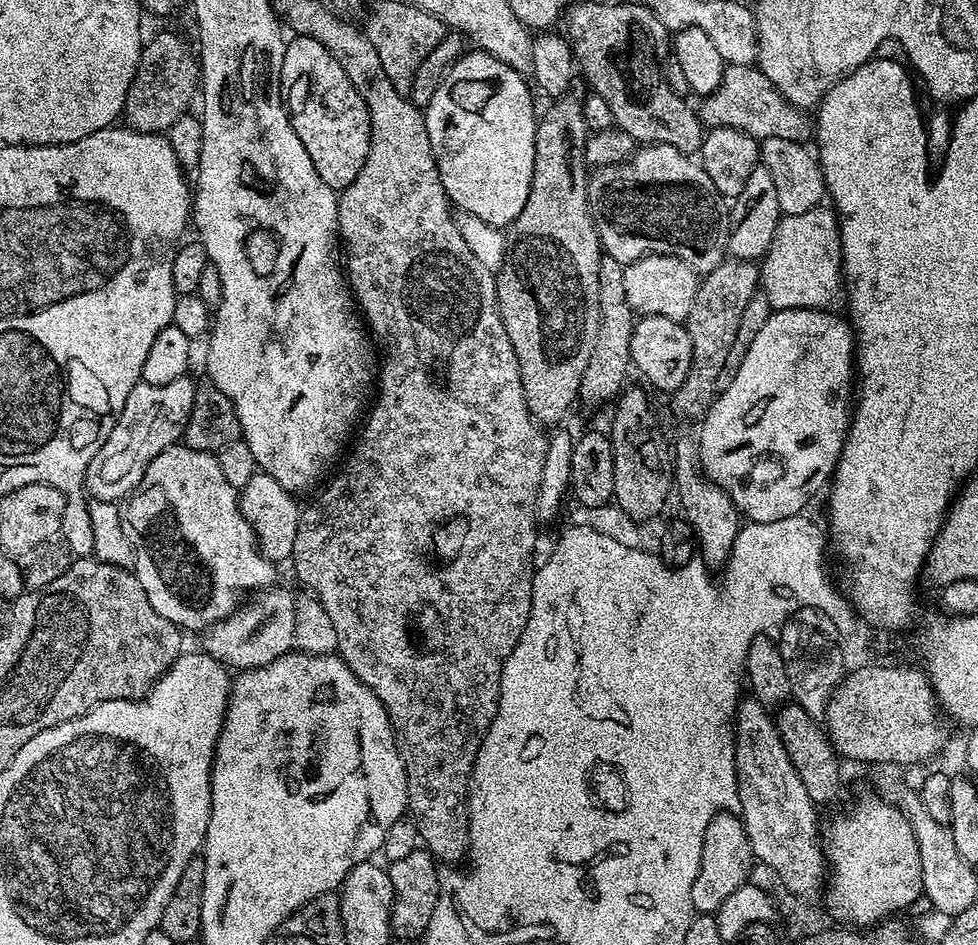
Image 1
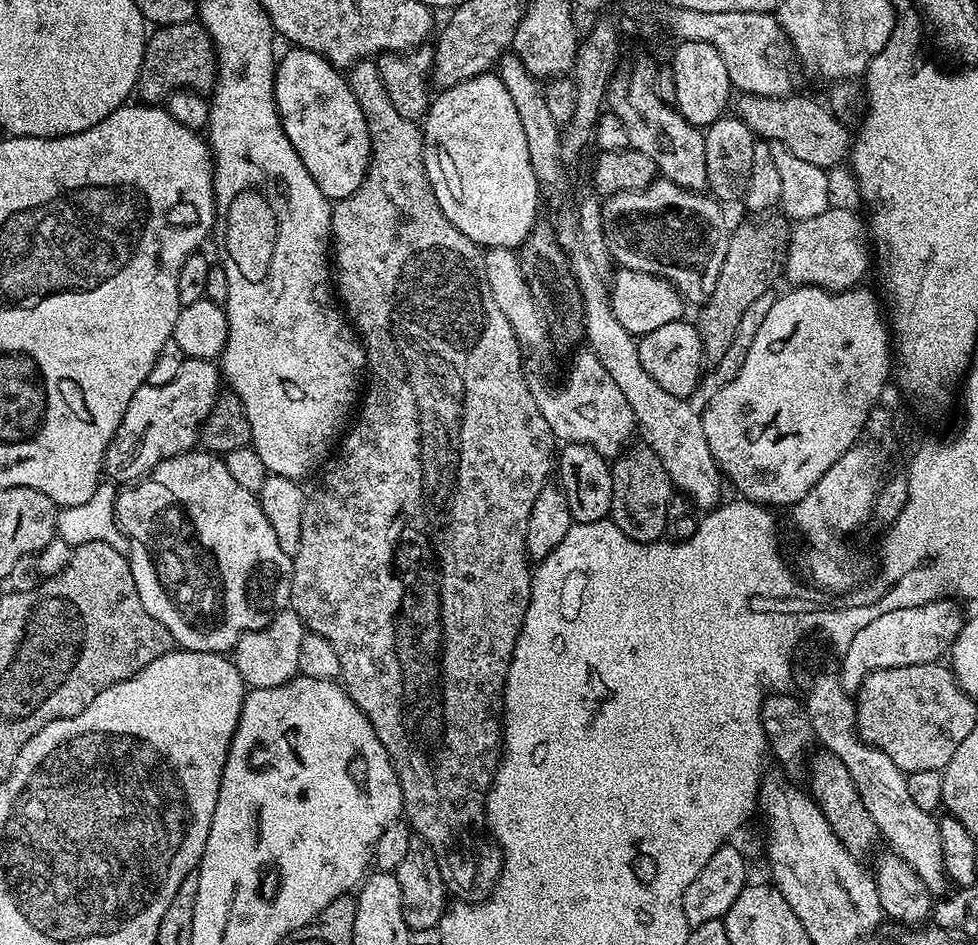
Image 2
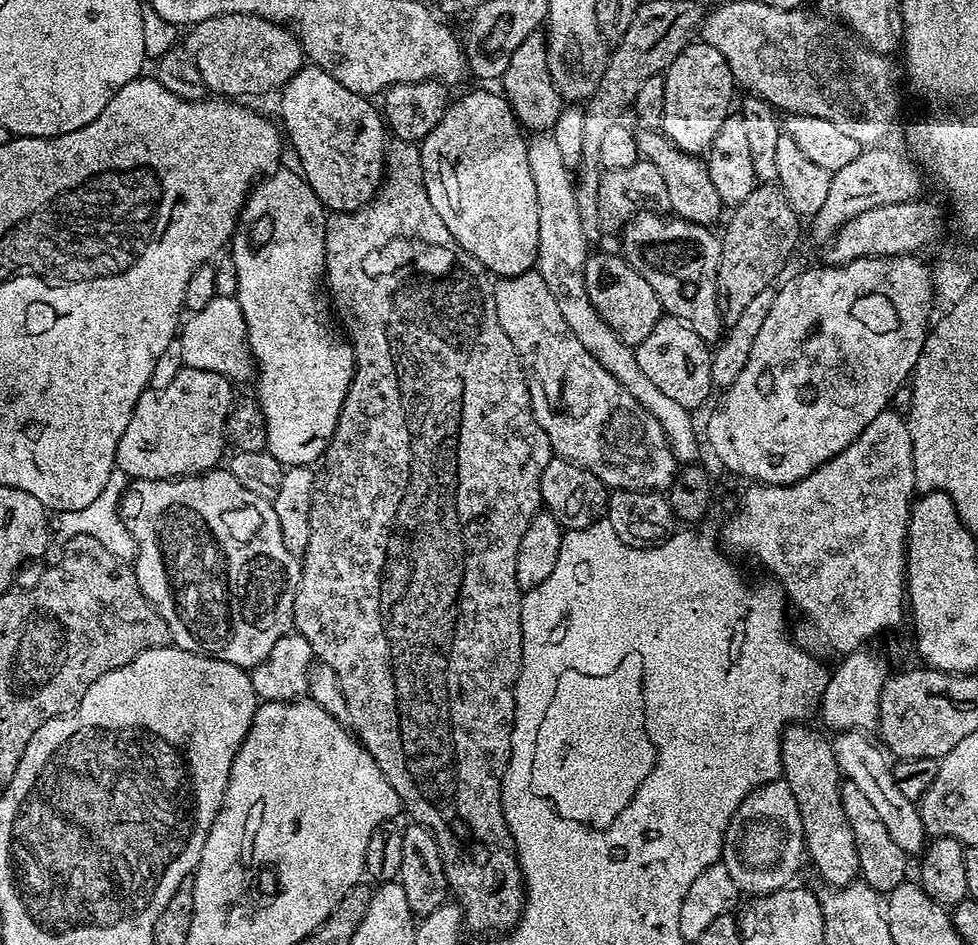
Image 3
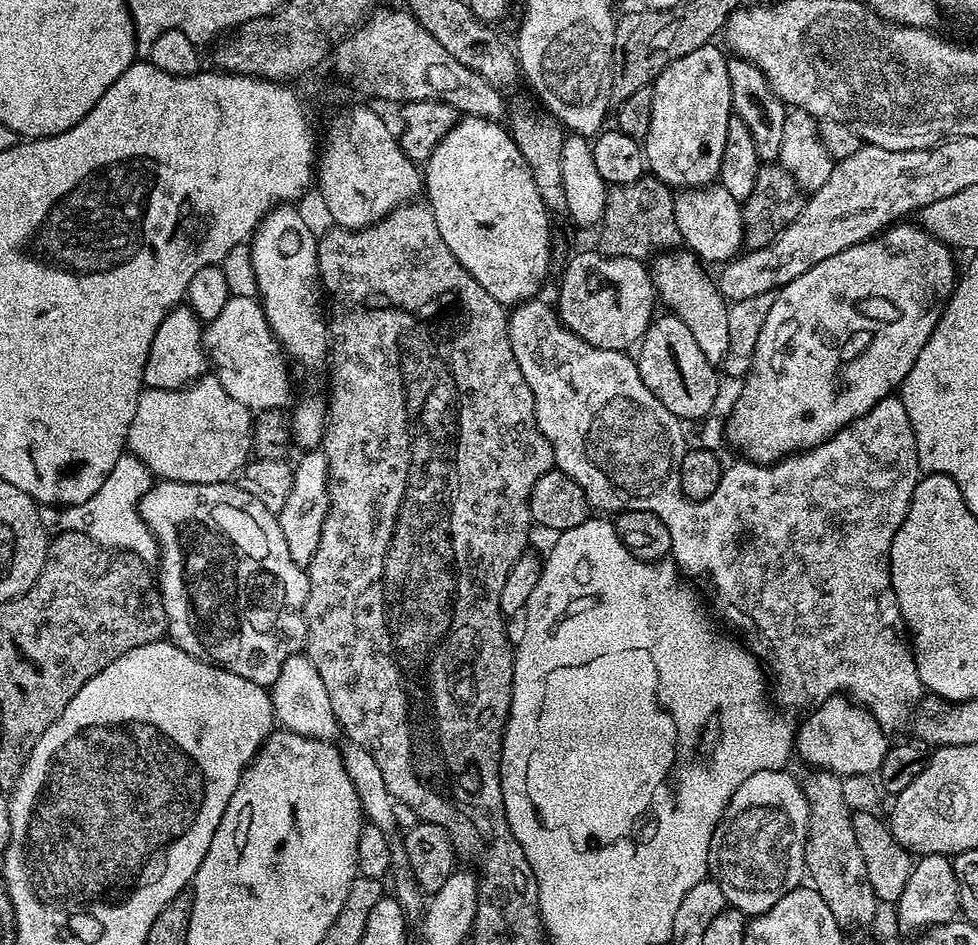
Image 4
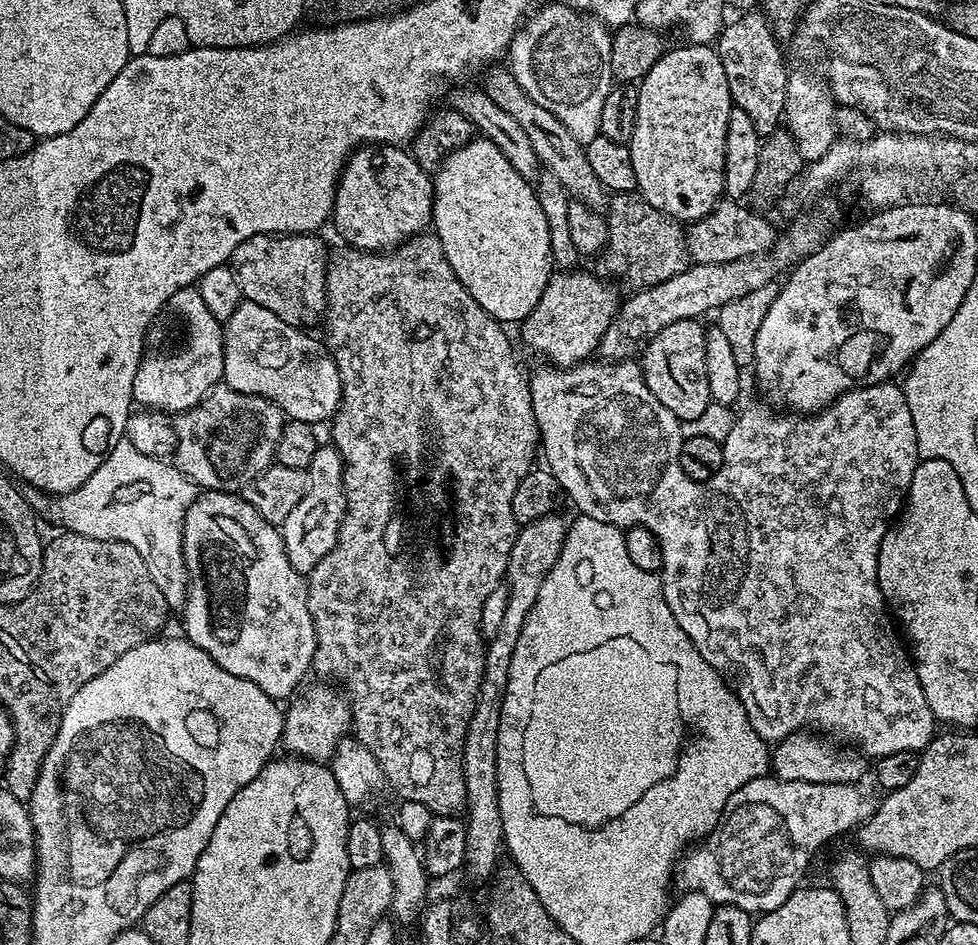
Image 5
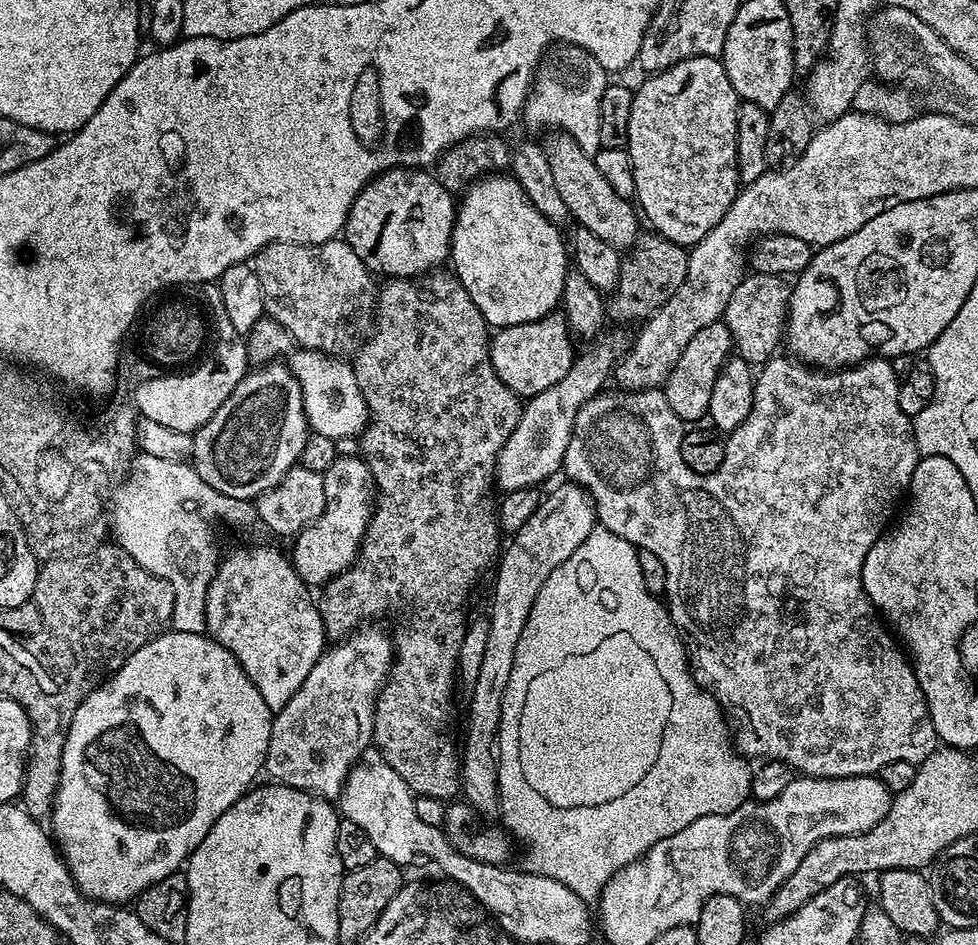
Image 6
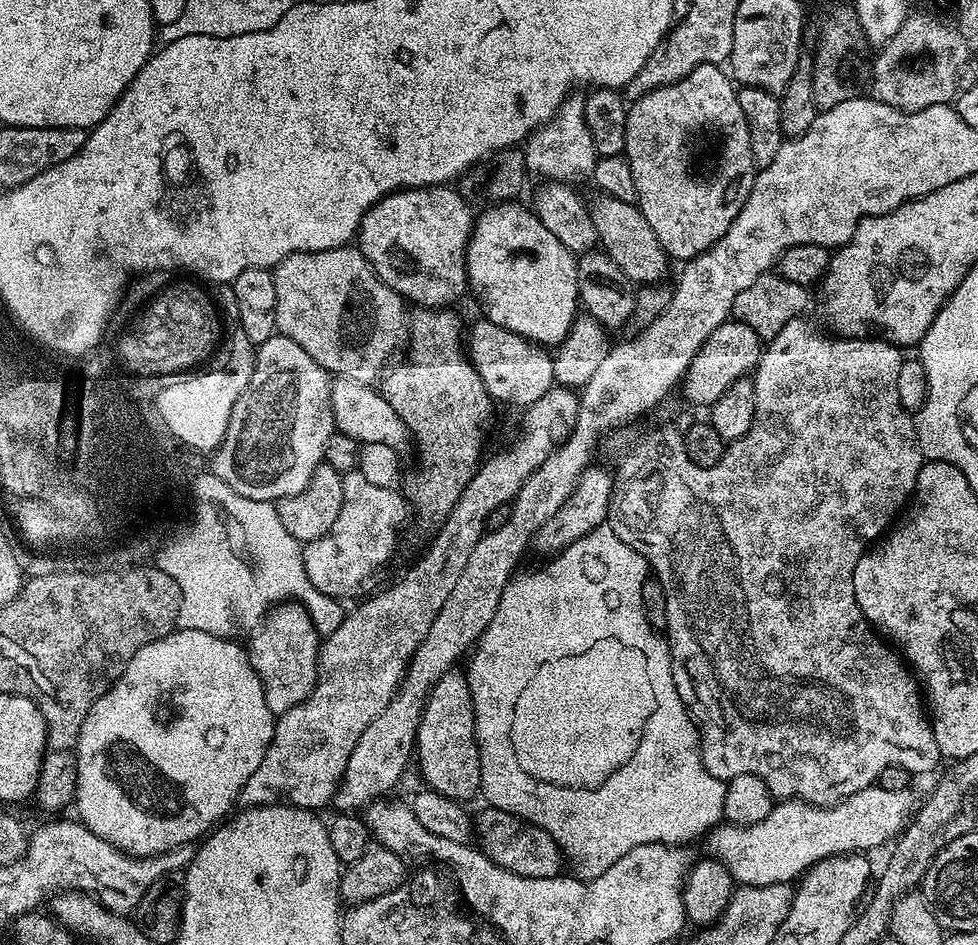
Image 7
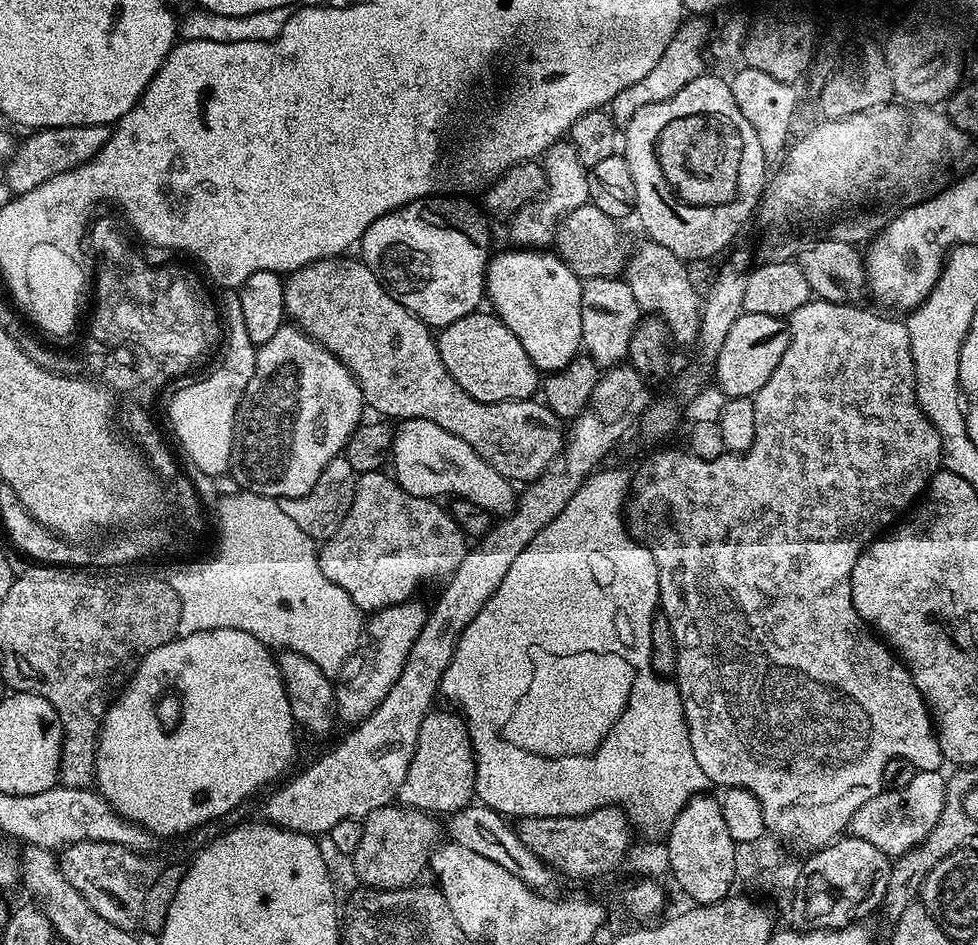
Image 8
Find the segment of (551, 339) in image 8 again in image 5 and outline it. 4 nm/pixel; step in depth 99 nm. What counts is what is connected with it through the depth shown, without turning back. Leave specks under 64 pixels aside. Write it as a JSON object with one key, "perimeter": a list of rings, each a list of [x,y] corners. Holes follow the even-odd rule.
{"perimeter":[[[473,138],[468,144],[463,144],[461,148],[455,148],[445,158],[443,164],[436,169],[434,191],[436,198],[432,207],[431,227],[434,229],[434,235],[442,242],[442,250],[450,262],[450,270],[454,270],[454,274],[458,274],[458,282],[462,282],[462,286],[466,286],[470,298],[474,298],[474,302],[478,302],[478,306],[482,306],[482,310],[486,310],[486,314],[490,314],[495,320],[508,326],[524,321],[534,310],[534,306],[538,306],[538,298],[542,298],[542,290],[546,290],[546,282],[552,277],[554,271],[550,254],[550,226],[546,226],[546,214],[542,214],[542,206],[536,197],[537,189],[526,178],[522,178],[522,174],[518,174],[518,170],[514,170],[514,166],[506,158],[506,154],[502,154],[502,150],[498,150],[498,146],[494,146],[494,142],[483,138]]]}

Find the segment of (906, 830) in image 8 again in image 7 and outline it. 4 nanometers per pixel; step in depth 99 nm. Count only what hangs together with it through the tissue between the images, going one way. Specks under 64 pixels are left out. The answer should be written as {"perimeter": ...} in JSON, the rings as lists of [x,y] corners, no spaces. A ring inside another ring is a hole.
{"perimeter":[[[873,786],[866,790],[858,790],[858,794],[850,794],[850,798],[828,808],[820,808],[817,804],[805,804],[803,800],[776,802],[773,803],[770,814],[762,818],[762,822],[753,824],[724,822],[713,828],[707,837],[708,848],[712,851],[709,853],[723,862],[737,885],[792,884],[820,860],[829,860],[832,856],[845,854],[868,854],[871,853],[871,848],[880,848],[887,840],[887,844],[895,841],[914,816],[911,794],[912,792],[908,790],[889,791]]]}

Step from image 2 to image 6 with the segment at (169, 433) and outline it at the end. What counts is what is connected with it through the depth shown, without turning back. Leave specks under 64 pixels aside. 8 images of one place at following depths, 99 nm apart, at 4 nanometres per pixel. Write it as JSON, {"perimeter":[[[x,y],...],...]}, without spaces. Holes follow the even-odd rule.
{"perimeter":[[[269,362],[255,367],[234,386],[230,398],[218,406],[214,418],[206,422],[197,432],[191,433],[193,452],[190,463],[196,473],[214,490],[230,498],[255,501],[266,490],[273,488],[291,468],[300,463],[300,455],[306,446],[310,429],[304,413],[302,390],[294,378],[292,369],[284,362]]]}

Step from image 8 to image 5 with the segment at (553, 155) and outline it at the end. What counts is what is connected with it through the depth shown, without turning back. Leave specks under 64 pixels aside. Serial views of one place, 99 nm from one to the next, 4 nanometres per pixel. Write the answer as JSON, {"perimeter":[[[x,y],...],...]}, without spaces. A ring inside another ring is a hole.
{"perimeter":[[[567,2],[537,7],[521,23],[507,59],[512,59],[510,70],[538,106],[546,106],[580,144],[589,144],[600,133],[602,108],[614,87],[611,72],[613,33],[595,15],[571,8]]]}

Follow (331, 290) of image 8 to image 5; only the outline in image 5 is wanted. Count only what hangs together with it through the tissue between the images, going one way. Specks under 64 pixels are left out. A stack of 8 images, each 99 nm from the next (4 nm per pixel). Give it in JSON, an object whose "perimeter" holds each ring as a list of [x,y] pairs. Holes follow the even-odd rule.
{"perimeter":[[[254,234],[254,238],[246,238],[238,250],[234,250],[230,267],[238,278],[240,295],[250,302],[258,302],[258,306],[266,306],[266,310],[274,310],[274,314],[284,317],[287,324],[308,326],[325,315],[328,306],[328,258],[327,248],[316,234]]]}

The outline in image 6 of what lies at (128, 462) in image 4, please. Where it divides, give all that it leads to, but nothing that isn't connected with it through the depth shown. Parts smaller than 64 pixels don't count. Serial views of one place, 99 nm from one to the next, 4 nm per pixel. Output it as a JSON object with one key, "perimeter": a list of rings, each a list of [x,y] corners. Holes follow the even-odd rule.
{"perimeter":[[[137,456],[132,461],[131,472],[111,496],[111,535],[118,541],[120,547],[126,550],[126,554],[130,554],[130,558],[134,558],[138,566],[142,566],[142,570],[150,570],[150,574],[170,582],[174,590],[174,614],[170,625],[173,632],[205,631],[206,594],[210,590],[210,582],[218,567],[216,536],[212,533],[212,523],[215,520],[225,520],[236,528],[248,528],[251,524],[257,523],[255,503],[251,500],[230,498],[214,490],[214,486],[202,482],[196,469],[185,461],[167,461],[152,456],[144,459]]]}

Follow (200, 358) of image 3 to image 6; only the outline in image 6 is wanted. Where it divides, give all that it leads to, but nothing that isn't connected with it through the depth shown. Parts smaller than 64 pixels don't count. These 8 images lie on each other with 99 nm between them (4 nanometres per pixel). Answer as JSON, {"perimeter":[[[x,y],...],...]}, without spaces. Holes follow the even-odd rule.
{"perimeter":[[[267,318],[259,320],[246,333],[246,341],[249,361],[256,366],[263,366],[277,358],[284,358],[291,348],[294,349],[286,357],[286,363],[292,369],[294,378],[302,390],[304,413],[312,432],[326,434],[326,438],[343,442],[347,436],[359,437],[367,428],[369,418],[366,398],[362,398],[362,390],[358,390],[358,378],[347,359],[328,356],[318,350],[294,347],[292,335],[278,322]]]}

